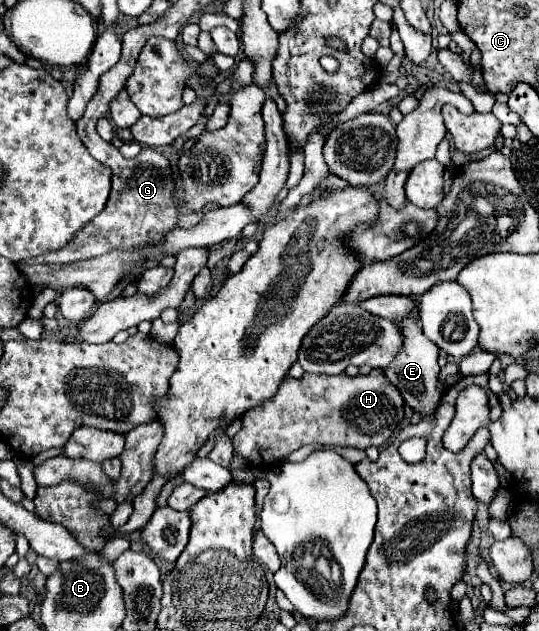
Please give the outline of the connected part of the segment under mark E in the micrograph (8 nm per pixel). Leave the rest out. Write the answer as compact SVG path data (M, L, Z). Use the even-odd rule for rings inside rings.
M411 312L407 318L397 320L397 328L401 332L403 338L403 346L397 352L397 356L391 360L391 364L387 368L383 368L383 374L387 376L387 380L391 384L397 386L397 390L401 392L403 400L417 412L421 412L421 418L433 416L433 408L437 408L437 404L441 402L443 396L443 388L437 386L437 376L439 376L439 364L437 364L437 356L439 356L439 348L425 338L421 326L419 326L419 318L415 312Z

